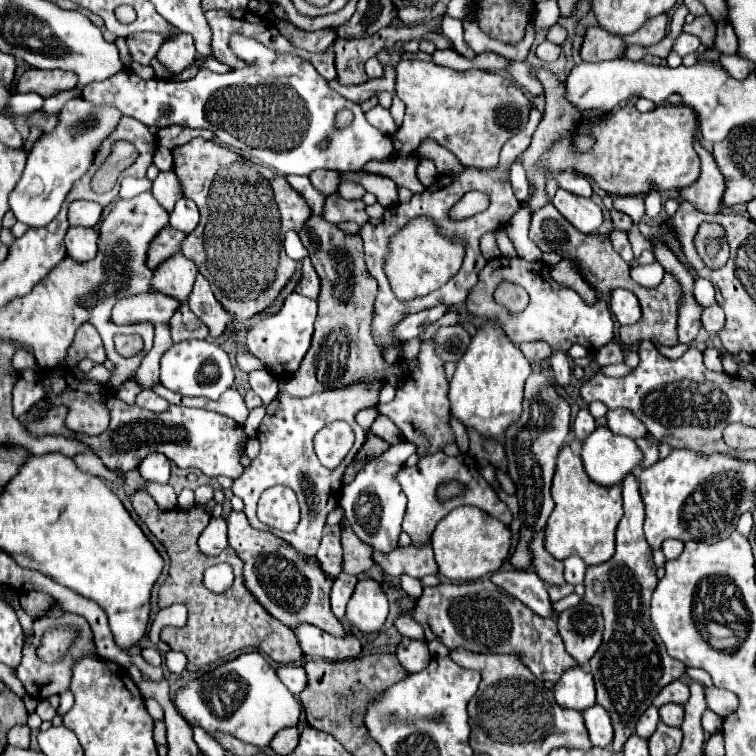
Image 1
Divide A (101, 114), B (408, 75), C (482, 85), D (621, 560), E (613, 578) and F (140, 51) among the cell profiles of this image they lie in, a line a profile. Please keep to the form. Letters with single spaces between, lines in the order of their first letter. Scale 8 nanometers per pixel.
A
B C
D E
F

